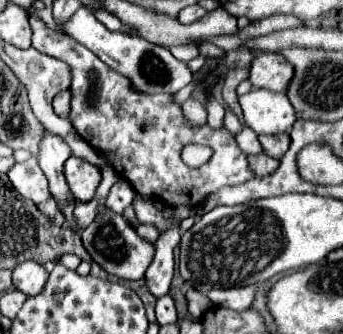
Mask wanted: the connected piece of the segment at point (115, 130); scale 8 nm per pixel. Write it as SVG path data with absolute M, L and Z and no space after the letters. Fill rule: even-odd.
M31 16L29 24L31 24L31 30L33 30L33 48L37 48L41 54L47 54L47 56L53 56L57 60L63 60L69 66L69 70L71 70L71 86L69 86L71 110L69 110L69 120L71 120L73 128L77 130L77 134L81 138L87 138L87 142L91 146L99 148L105 156L109 156L113 160L115 172L121 178L127 178L129 184L139 194L147 194L147 196L159 198L167 206L197 206L207 196L211 196L217 190L221 190L223 186L239 186L239 184L245 184L247 180L255 178L253 170L249 168L247 156L241 152L241 148L237 146L233 134L227 128L211 128L209 124L205 124L205 126L191 126L187 122L187 118L183 116L181 106L173 100L171 94L143 94L143 92L137 92L125 76L119 76L117 72L113 72L107 64L103 64L89 48L85 48L77 40L69 38L67 34L63 34L59 30L47 28L45 22L39 20L37 16ZM187 144L211 146L211 150L213 150L211 160L205 166L201 166L201 168L195 168L195 170L189 168L181 160L181 150Z

